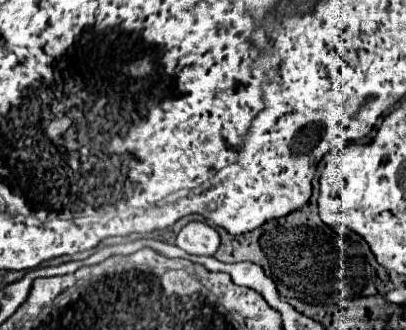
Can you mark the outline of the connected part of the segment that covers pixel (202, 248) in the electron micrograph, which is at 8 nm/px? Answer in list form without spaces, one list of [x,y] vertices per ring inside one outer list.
[[[192,221],[178,233],[176,245],[190,255],[212,257],[220,247],[220,237],[208,223]]]

